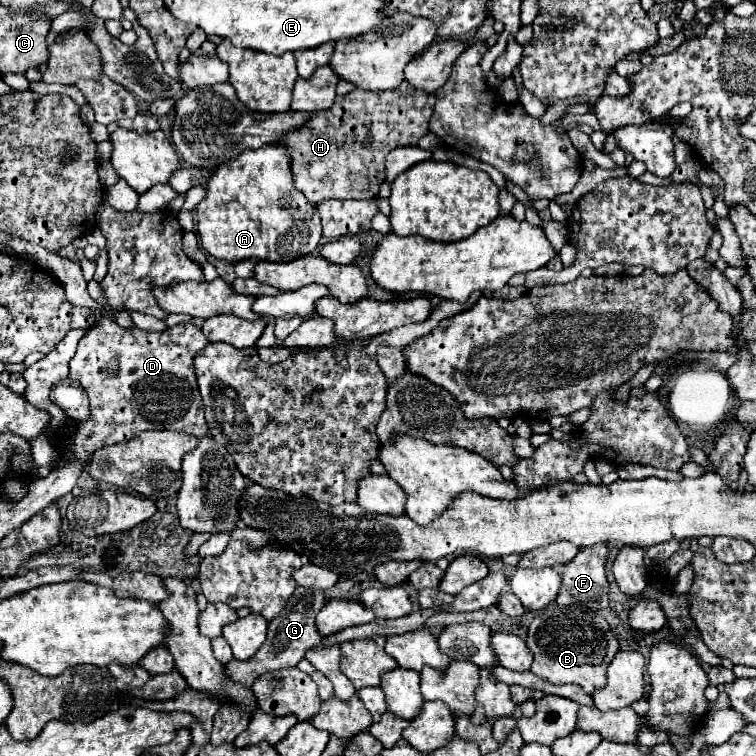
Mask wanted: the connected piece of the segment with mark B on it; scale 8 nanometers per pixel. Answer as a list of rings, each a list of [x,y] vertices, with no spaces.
[[[549,604],[545,610],[537,612],[529,624],[527,646],[533,652],[531,672],[551,684],[577,684],[589,696],[607,684],[607,666],[619,652],[619,640],[611,632],[605,612],[597,608],[581,608],[579,604]]]

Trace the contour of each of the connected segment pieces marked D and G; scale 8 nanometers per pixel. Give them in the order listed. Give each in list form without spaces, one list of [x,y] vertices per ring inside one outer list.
[[[101,318],[101,324],[95,330],[89,330],[77,346],[77,354],[69,362],[69,378],[77,380],[91,404],[91,416],[87,422],[77,424],[77,432],[73,436],[64,438],[63,448],[59,448],[61,464],[67,460],[85,460],[89,458],[95,450],[117,444],[117,442],[127,442],[135,434],[141,434],[145,430],[177,430],[177,432],[187,432],[197,438],[207,436],[207,422],[203,416],[203,400],[197,390],[197,380],[195,380],[195,368],[193,368],[193,358],[197,352],[201,352],[209,340],[205,340],[203,332],[195,324],[179,324],[173,326],[165,332],[145,332],[139,328],[119,328],[117,322]]]
[[[297,588],[293,592],[293,596],[289,598],[287,606],[281,610],[281,614],[269,622],[269,632],[267,632],[267,640],[265,644],[259,648],[259,652],[245,660],[245,662],[239,662],[239,660],[231,660],[227,664],[227,674],[241,682],[241,684],[247,684],[251,686],[253,680],[265,672],[271,672],[271,670],[279,670],[279,668],[291,668],[291,666],[297,666],[297,662],[305,656],[305,652],[315,646],[319,640],[321,640],[321,634],[317,632],[315,628],[315,616],[317,612],[321,610],[321,606],[325,604],[325,592],[321,590],[309,590],[309,588]]]

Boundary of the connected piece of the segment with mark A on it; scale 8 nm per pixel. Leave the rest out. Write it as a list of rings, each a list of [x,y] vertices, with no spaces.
[[[263,146],[259,150],[245,150],[235,160],[219,166],[207,180],[207,198],[197,206],[197,232],[205,252],[217,260],[237,264],[241,260],[255,262],[291,262],[307,256],[319,248],[321,220],[309,200],[293,186],[289,154],[281,146]]]

